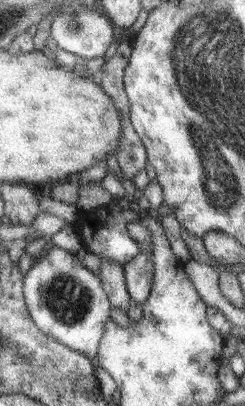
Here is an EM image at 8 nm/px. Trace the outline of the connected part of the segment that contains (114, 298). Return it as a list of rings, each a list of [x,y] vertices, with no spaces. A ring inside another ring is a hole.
[[[101,259],[100,279],[103,281],[104,288],[107,290],[111,303],[119,310],[127,313],[131,306],[131,297],[126,287],[124,277],[124,265],[113,263],[107,259]]]

